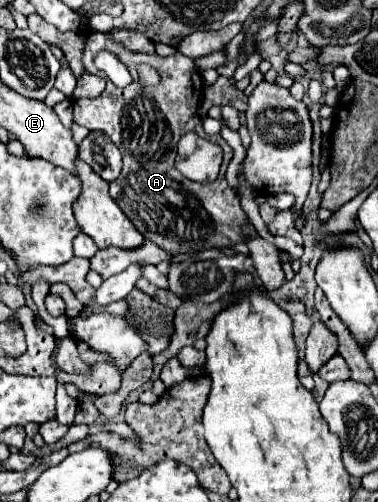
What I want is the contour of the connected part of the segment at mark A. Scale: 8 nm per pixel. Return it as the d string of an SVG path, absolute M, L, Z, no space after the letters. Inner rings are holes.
M86 31L84 33L84 53L82 63L84 69L92 75L100 75L106 79L106 91L96 99L74 99L74 123L84 125L90 131L106 133L114 145L120 149L124 159L124 169L116 181L110 183L110 195L124 211L124 215L134 223L134 227L154 241L158 247L168 251L170 255L192 251L192 249L212 249L212 247L234 247L246 243L242 229L250 225L248 215L240 205L240 195L228 187L224 173L228 161L232 159L232 149L218 135L206 135L202 129L202 121L198 115L198 101L202 95L202 79L194 69L190 57L182 53L174 53L170 57L160 55L144 55L132 53L128 47L118 43L110 33L102 31ZM100 49L110 49L126 61L128 71L132 73L132 85L124 89L116 89L108 77L98 71L92 63L94 55ZM148 63L160 75L160 83L154 87L140 85L136 65ZM194 131L200 137L218 143L224 149L224 159L220 167L220 177L212 183L196 183L186 179L174 165L176 143L180 135Z

